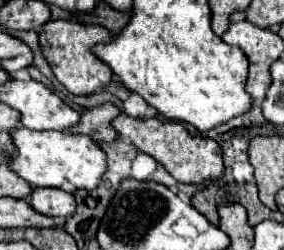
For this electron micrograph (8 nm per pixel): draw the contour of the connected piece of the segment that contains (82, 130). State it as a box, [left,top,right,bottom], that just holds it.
[71,104,119,142]

